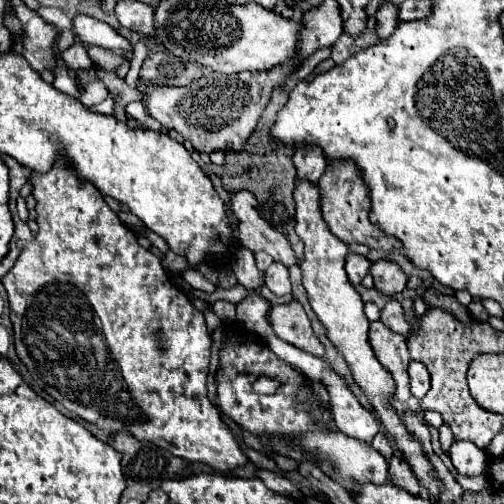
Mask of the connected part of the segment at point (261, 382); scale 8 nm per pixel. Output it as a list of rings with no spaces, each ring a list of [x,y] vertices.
[[[260,377],[256,383],[254,383],[254,391],[256,393],[274,393],[278,389],[278,381],[272,381],[268,377]]]

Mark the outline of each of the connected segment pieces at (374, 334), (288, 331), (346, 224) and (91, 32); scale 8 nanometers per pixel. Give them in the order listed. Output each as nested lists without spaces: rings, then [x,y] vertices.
[[[372,321],[370,323],[370,343],[376,353],[376,359],[392,373],[396,381],[396,399],[408,401],[412,393],[408,385],[410,353],[408,353],[406,337],[392,333],[382,321]]]
[[[292,301],[288,305],[280,303],[270,303],[270,323],[274,333],[286,341],[292,343],[294,347],[308,351],[312,355],[324,355],[324,345],[320,339],[314,335],[310,319],[306,317],[302,305],[298,301]]]
[[[344,161],[340,165],[330,165],[324,173],[324,177],[320,177],[320,183],[318,183],[318,189],[320,189],[320,205],[322,205],[322,217],[324,221],[328,223],[328,229],[346,245],[352,245],[352,243],[362,243],[370,249],[382,249],[382,251],[394,251],[394,249],[400,249],[400,243],[378,231],[370,221],[368,221],[368,193],[366,193],[366,187],[358,175],[358,169],[350,163],[350,161]]]
[[[76,15],[72,19],[72,31],[74,31],[76,41],[82,45],[88,45],[88,47],[96,45],[96,47],[102,47],[108,51],[116,51],[120,55],[134,51],[132,45],[120,33],[116,33],[108,23],[96,21],[86,15]]]

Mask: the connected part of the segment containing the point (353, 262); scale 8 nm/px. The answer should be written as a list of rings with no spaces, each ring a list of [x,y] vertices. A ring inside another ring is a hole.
[[[356,253],[346,255],[346,273],[348,273],[348,279],[352,285],[360,285],[360,281],[368,273],[368,269],[370,269],[370,261],[366,257],[356,255]]]

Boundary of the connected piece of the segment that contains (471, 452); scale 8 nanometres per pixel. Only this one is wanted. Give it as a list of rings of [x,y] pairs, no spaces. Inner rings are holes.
[[[454,441],[448,451],[452,465],[462,475],[482,475],[488,467],[488,453],[482,449],[476,449],[470,441]]]

